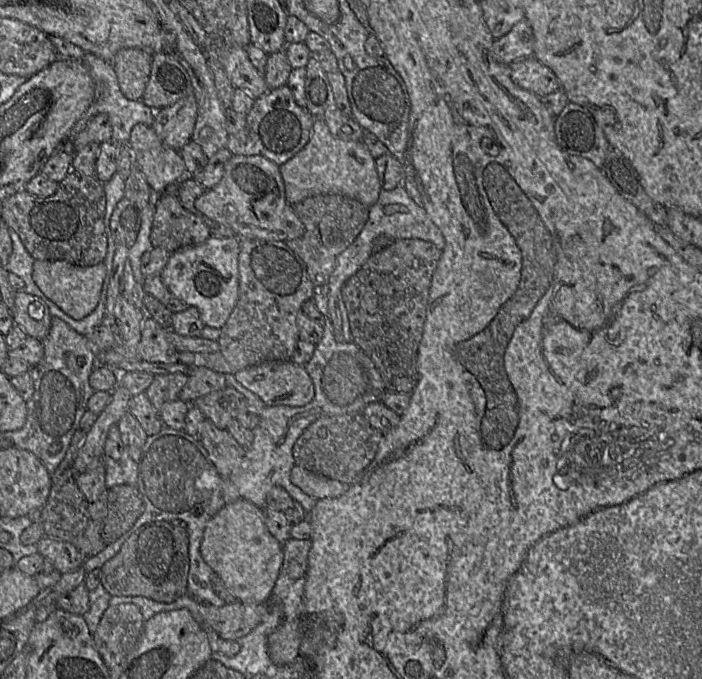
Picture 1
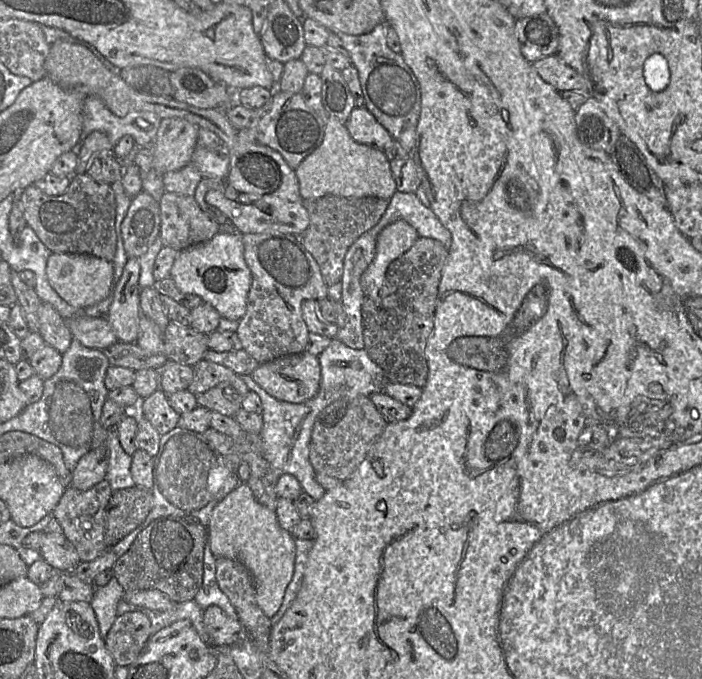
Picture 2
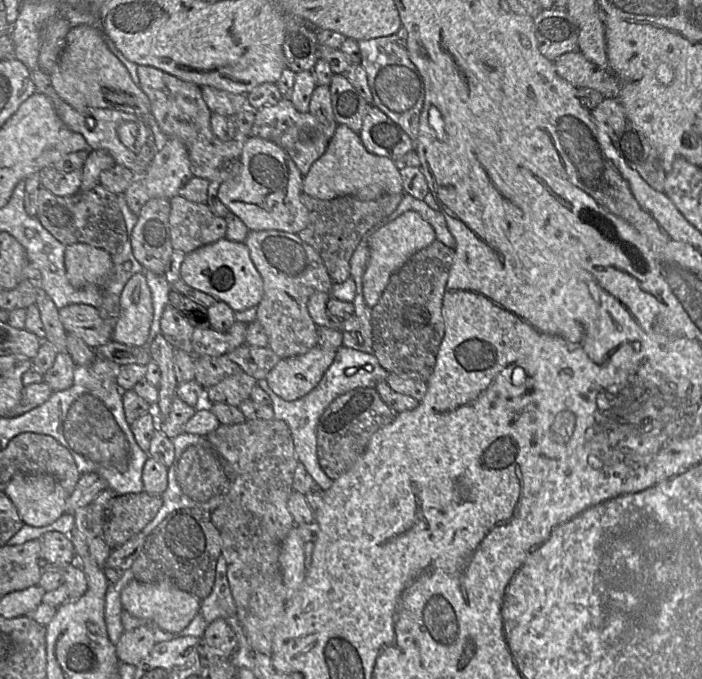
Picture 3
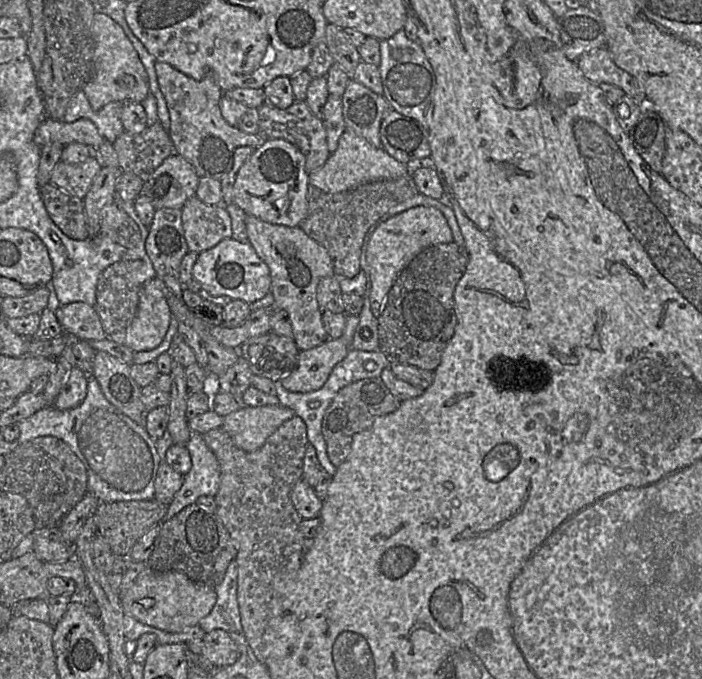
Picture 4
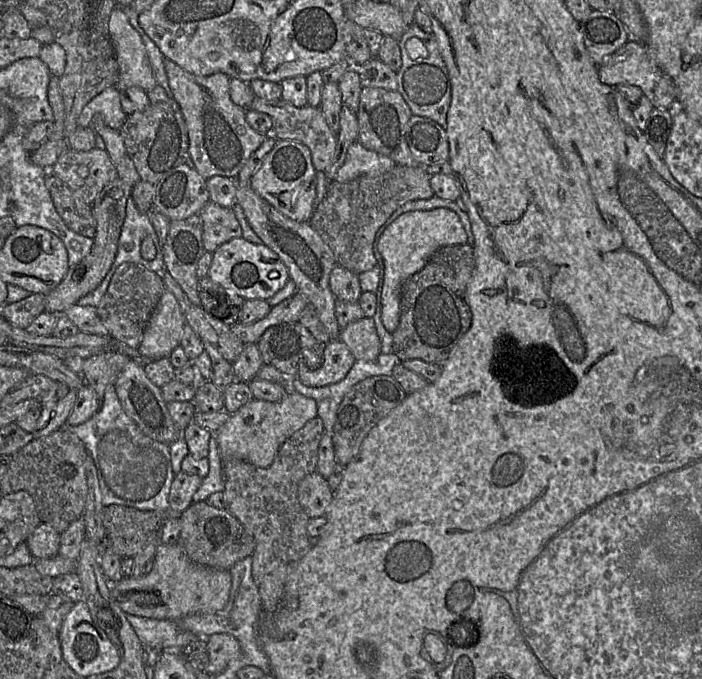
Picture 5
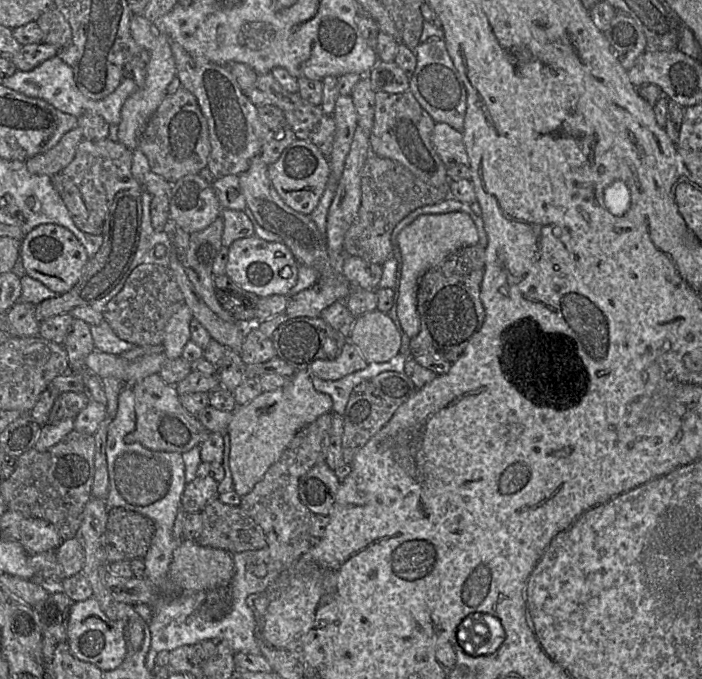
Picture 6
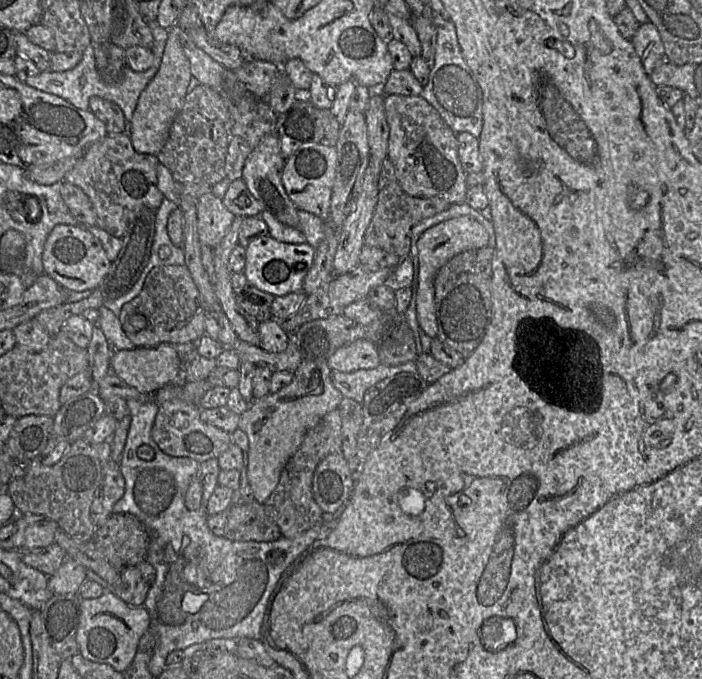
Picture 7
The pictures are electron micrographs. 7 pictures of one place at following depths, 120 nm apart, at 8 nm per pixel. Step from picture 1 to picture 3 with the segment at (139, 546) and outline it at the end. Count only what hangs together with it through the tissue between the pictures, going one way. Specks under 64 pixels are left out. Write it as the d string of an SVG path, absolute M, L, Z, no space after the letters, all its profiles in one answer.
M179 509L167 515L146 537L130 569L140 582L172 581L179 589L203 599L213 589L221 549L221 533L211 520L211 512Z

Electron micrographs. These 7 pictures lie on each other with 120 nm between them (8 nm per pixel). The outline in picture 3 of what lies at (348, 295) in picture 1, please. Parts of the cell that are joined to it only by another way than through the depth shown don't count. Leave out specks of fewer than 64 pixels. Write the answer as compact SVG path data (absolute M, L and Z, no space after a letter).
M437 239L417 251L390 276L380 300L371 308L373 354L386 371L406 378L428 381L445 333L442 302L454 254L454 248L447 247Z

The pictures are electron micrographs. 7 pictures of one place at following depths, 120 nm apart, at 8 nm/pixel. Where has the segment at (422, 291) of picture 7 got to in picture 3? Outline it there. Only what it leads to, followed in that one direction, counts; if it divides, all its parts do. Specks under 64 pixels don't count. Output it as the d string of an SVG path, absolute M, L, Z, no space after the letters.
M406 211L374 232L368 240L369 258L362 276L363 297L367 306L374 307L386 288L390 276L414 253L436 240L433 227L415 211Z

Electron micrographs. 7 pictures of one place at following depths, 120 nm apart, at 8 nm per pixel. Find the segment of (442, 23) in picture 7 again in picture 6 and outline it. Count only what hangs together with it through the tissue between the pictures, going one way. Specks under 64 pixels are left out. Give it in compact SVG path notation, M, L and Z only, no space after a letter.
M424 21L420 42L414 50L417 64L409 76L408 91L436 123L446 123L462 133L467 107L467 92L463 76L449 56L444 32L440 27Z

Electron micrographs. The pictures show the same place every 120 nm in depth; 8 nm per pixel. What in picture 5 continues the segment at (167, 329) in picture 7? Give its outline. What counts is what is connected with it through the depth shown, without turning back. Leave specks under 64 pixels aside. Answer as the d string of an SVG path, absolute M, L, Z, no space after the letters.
M122 263L114 271L97 312L112 339L137 348L161 296L166 292L162 273L148 270L136 263Z

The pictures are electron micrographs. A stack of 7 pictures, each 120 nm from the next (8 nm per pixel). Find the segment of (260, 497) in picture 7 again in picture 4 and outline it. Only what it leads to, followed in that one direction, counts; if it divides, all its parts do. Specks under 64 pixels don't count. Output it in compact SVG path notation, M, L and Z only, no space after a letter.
M280 404L242 407L224 417L221 429L238 448L253 452L261 448L279 426L294 416L292 409Z

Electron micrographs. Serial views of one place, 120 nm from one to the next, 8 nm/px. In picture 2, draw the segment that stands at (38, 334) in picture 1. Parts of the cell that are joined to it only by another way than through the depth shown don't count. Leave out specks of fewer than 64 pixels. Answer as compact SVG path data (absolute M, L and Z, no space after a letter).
M43 302L37 312L38 333L46 345L53 347L61 354L70 346L72 333L59 313L48 303Z

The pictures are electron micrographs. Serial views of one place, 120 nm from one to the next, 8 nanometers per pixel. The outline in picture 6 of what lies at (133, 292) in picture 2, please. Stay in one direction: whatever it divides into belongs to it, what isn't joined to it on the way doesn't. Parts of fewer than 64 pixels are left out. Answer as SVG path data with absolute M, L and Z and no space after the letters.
M182 304L169 319L162 346L168 360L181 358L184 346L190 341L190 322L193 316L190 309Z

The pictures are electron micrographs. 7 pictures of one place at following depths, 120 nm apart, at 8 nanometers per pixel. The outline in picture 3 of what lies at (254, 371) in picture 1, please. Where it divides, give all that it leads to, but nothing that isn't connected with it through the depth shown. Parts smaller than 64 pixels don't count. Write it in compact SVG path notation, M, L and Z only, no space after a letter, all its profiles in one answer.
M315 346L305 354L280 359L265 380L281 399L298 400L316 387L335 355L336 350Z

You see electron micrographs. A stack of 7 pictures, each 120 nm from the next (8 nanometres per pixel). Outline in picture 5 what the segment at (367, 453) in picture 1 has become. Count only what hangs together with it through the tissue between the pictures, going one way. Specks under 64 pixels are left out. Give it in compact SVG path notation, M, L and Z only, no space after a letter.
M392 375L368 377L353 385L344 395L333 425L332 440L336 463L347 465L358 453L364 438L371 429L399 405L407 395Z

